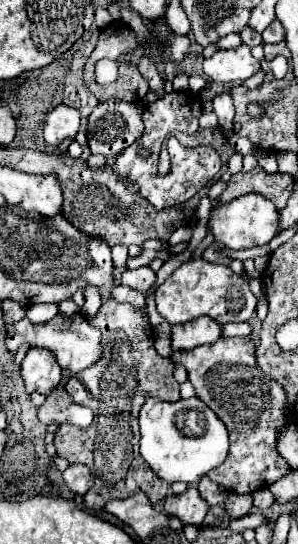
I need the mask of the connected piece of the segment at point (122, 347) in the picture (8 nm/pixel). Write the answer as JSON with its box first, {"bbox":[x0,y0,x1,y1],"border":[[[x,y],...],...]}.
{"bbox":[53,301,181,513],"border":[[[105,301],[99,307],[97,315],[89,323],[101,331],[103,355],[91,365],[91,369],[83,369],[73,379],[69,379],[65,389],[73,397],[75,403],[79,403],[83,407],[89,407],[93,411],[95,419],[93,419],[89,429],[77,429],[75,425],[61,425],[57,429],[55,441],[53,441],[55,447],[57,447],[57,455],[65,457],[69,463],[83,463],[83,465],[87,465],[91,469],[91,473],[95,477],[95,485],[83,497],[85,505],[89,509],[99,513],[109,499],[119,499],[119,497],[123,499],[123,497],[133,495],[135,491],[147,493],[149,501],[155,505],[157,501],[167,497],[169,483],[161,481],[149,469],[149,465],[145,465],[145,459],[139,453],[139,409],[141,409],[141,405],[143,405],[147,395],[155,395],[155,397],[165,399],[165,401],[181,399],[179,383],[173,377],[175,365],[171,363],[169,357],[161,357],[155,351],[153,341],[145,333],[145,329],[147,329],[145,317],[139,311],[135,311],[131,305],[121,305],[121,303],[115,303],[115,301]]]}

